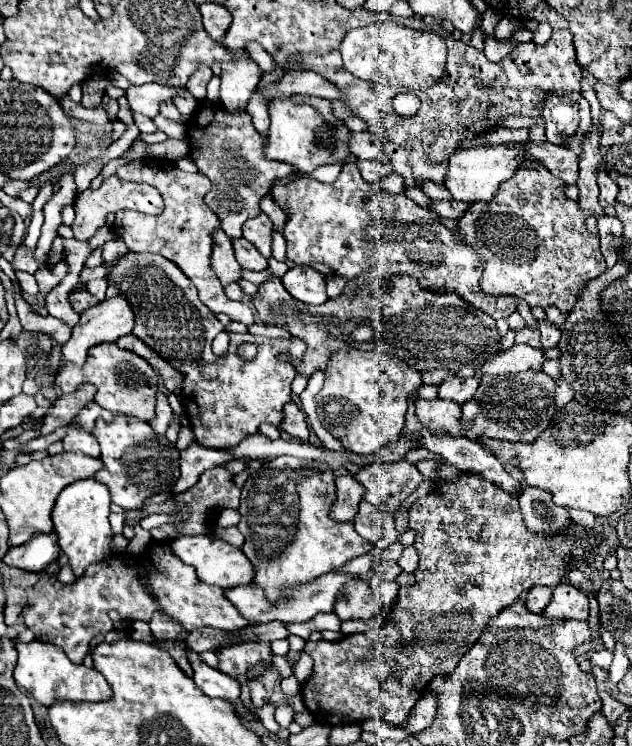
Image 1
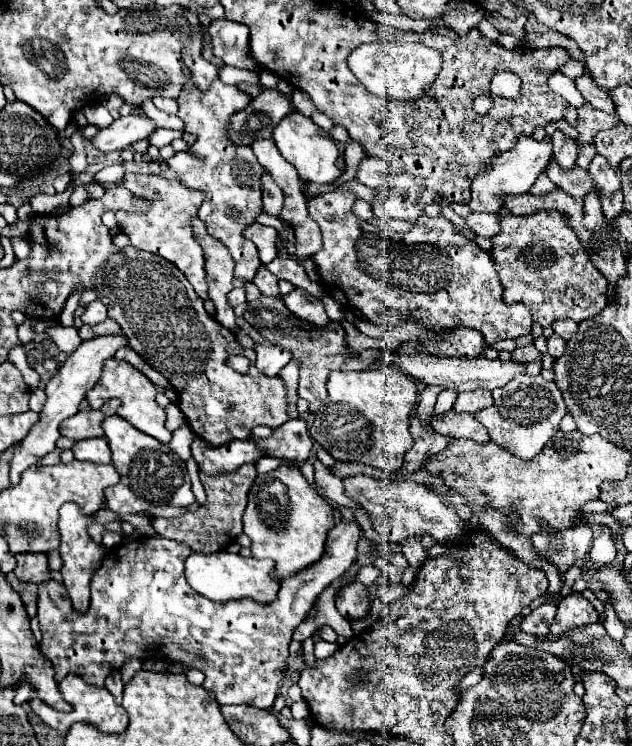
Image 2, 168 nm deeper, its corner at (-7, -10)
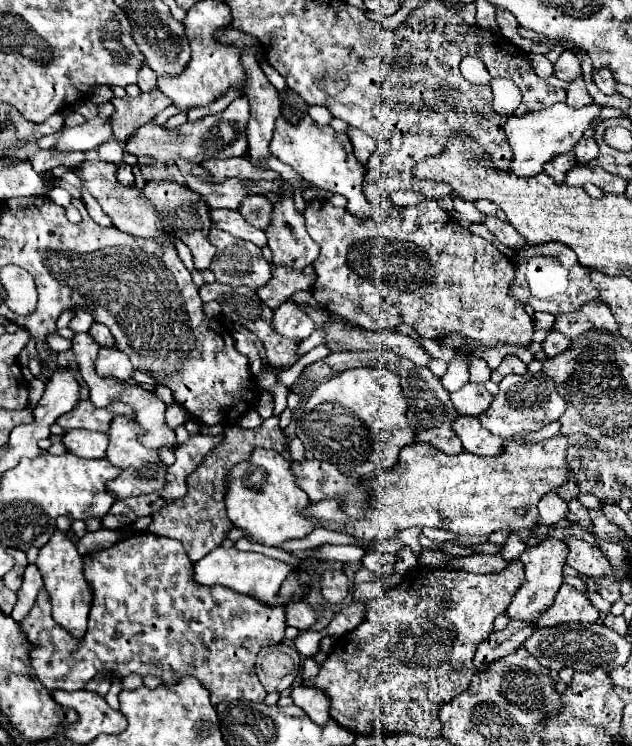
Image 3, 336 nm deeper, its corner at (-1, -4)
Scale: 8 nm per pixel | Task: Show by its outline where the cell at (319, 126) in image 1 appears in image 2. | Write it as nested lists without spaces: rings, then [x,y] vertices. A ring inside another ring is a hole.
[[[291,112],[287,114],[279,126],[273,130],[273,140],[279,146],[279,152],[287,158],[287,162],[291,162],[301,180],[307,182],[333,182],[337,176],[343,174],[345,170],[345,160],[343,160],[343,144],[335,142],[329,132],[325,132],[323,128],[319,128],[311,118],[303,116],[301,112]]]

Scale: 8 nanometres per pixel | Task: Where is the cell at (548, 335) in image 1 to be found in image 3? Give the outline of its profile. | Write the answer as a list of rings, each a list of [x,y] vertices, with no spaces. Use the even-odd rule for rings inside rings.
[[[551,332],[547,336],[547,340],[543,342],[543,352],[547,354],[547,358],[553,358],[553,356],[565,352],[569,346],[571,346],[571,340],[567,336],[563,336],[559,332]]]

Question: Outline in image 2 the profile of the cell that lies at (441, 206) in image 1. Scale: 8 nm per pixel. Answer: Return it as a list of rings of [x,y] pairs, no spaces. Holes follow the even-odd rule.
[[[469,214],[467,218],[467,226],[483,238],[493,238],[495,234],[499,234],[499,218],[495,214]]]

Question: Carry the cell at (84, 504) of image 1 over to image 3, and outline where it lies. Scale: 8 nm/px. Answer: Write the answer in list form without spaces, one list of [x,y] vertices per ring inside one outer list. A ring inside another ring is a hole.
[[[55,530],[51,540],[39,550],[35,566],[39,568],[39,572],[43,576],[45,592],[51,598],[53,618],[57,620],[59,626],[63,626],[67,632],[71,632],[71,636],[75,640],[83,640],[83,636],[87,632],[87,614],[91,608],[91,588],[89,588],[87,580],[83,578],[83,572],[81,572],[83,560],[79,556],[75,544],[63,532]]]

